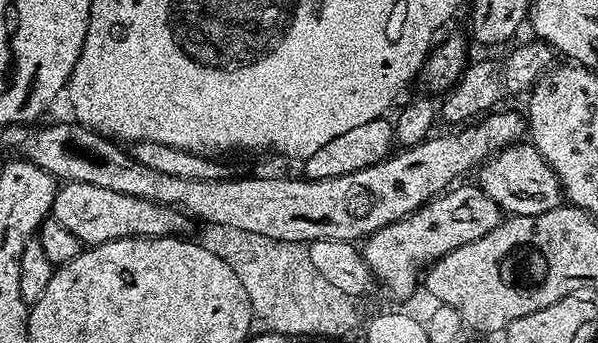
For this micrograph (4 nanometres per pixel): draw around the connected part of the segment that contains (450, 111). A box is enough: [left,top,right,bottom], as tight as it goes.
[439,39,554,127]

